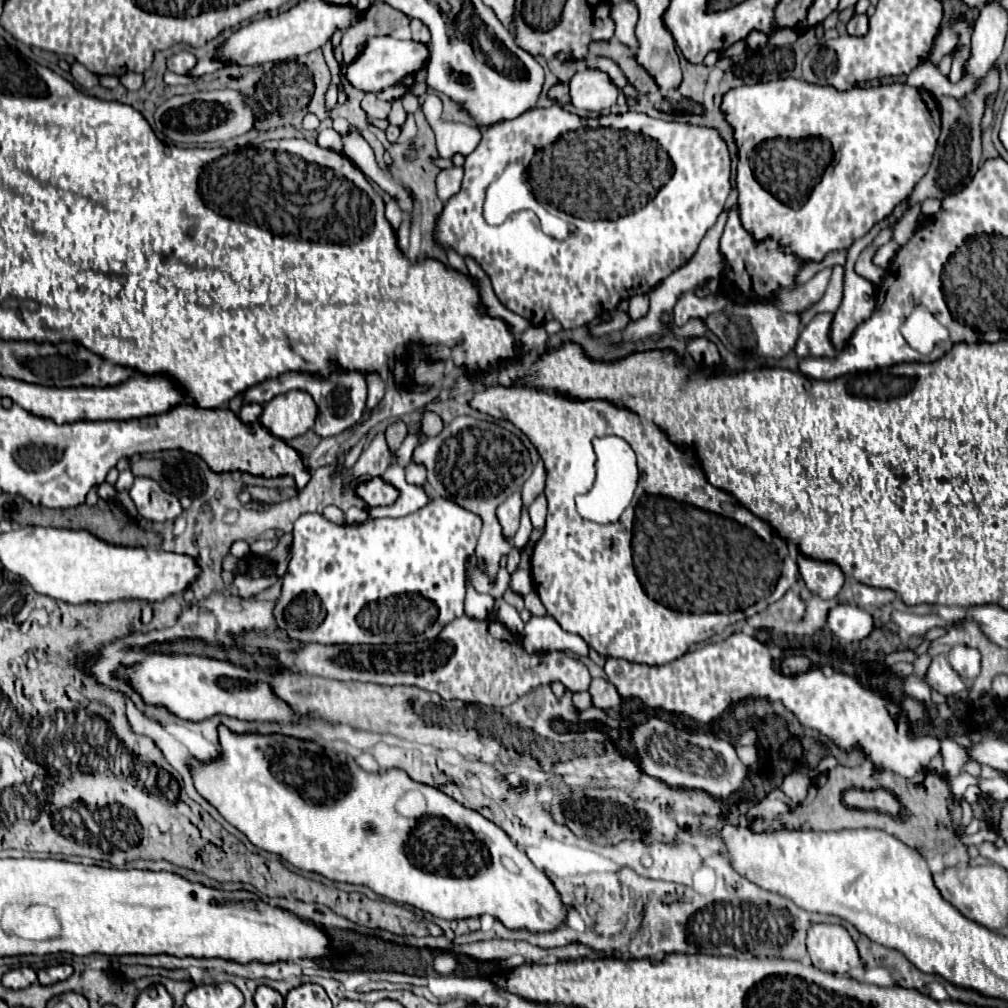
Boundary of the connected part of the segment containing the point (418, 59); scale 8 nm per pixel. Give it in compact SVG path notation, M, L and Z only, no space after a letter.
M375 36L375 38L367 38L363 50L355 56L351 64L347 64L345 78L353 88L365 94L367 92L377 94L389 86L395 86L405 74L417 74L417 70L427 62L429 62L427 46L421 46L419 42L413 40L397 40L393 36Z

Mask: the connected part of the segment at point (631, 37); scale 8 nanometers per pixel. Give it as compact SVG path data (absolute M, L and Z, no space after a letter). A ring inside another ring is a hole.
M617 2L611 4L611 20L615 22L613 38L621 44L629 46L633 52L637 50L637 38L635 38L635 24L637 24L637 6L635 2Z

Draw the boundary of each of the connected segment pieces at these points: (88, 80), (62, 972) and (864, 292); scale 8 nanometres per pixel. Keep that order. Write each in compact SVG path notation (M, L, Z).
M73 62L73 64L71 64L71 76L73 76L75 82L81 84L83 88L93 88L95 84L99 84L99 76L93 74L93 72L89 72L89 70L87 70L83 64L79 64L79 62Z
M59 964L59 966L49 966L49 968L41 968L37 972L37 982L41 986L49 986L55 982L61 982L65 978L69 978L73 974L73 968L69 964Z
M903 204L901 206L897 206L897 210L885 220L885 222L881 222L881 224L877 224L869 234L865 234L865 238L859 238L855 244L852 244L846 251L846 264L845 264L845 288L843 288L843 302L841 302L841 306L839 306L839 310L835 312L835 318L833 318L833 324L831 324L831 342L833 342L833 346L837 348L837 350L843 350L845 348L845 344L849 342L849 338L851 338L851 334L855 332L855 328L863 322L863 320L867 320L869 316L871 316L871 312L875 310L875 286L873 286L873 282L869 282L869 280L865 280L863 276L857 276L854 270L855 262L858 259L858 256L865 249L865 246L869 246L869 242L877 236L877 230L883 230L885 226L889 226L889 222L895 222L895 218L899 218L903 214Z

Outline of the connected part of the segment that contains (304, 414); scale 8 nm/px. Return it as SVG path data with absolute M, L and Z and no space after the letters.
M289 390L279 394L263 406L261 422L273 436L293 440L313 428L317 418L317 404L305 390Z

